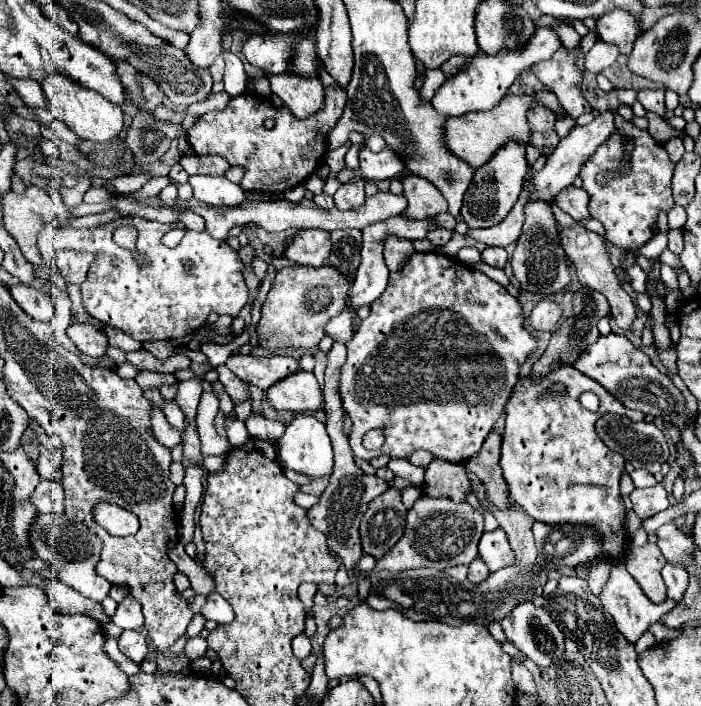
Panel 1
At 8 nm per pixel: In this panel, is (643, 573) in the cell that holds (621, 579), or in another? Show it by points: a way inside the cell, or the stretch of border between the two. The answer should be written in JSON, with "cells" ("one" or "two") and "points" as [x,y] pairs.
{"cells":"two","points":[[624,561],[627,572],[639,583],[639,586],[641,586],[651,602],[661,603],[668,599]]}

